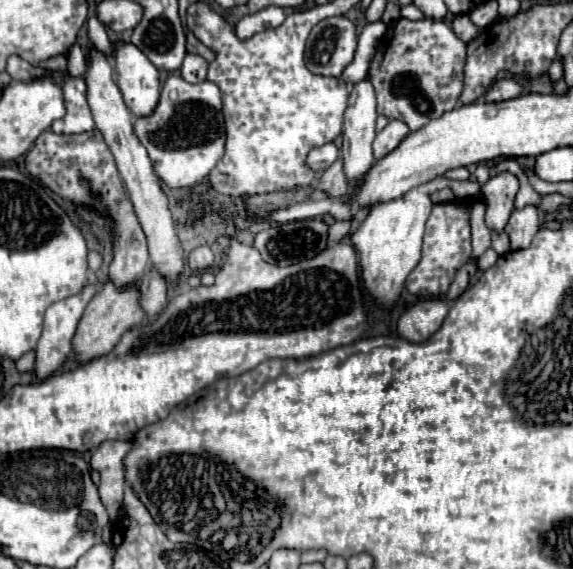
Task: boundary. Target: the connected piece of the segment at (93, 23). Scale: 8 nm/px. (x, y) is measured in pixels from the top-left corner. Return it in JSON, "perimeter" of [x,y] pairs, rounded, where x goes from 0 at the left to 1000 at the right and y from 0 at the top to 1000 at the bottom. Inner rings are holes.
{"perimeter":[[[159,28],[152,35],[152,63],[155,63],[155,84],[159,88],[169,88],[169,91],[176,91],[183,98],[197,98],[201,84],[194,77],[190,63],[187,63],[187,53],[166,28]]]}

